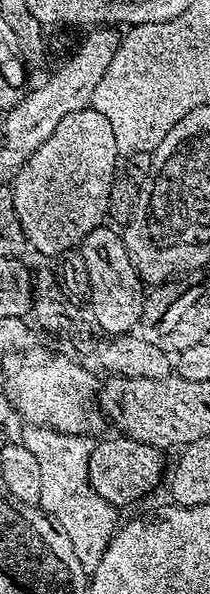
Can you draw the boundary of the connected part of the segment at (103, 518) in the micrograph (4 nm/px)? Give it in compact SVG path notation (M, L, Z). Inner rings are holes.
M36 425L27 430L20 437L20 441L28 447L28 451L32 451L36 463L40 465L38 505L62 533L68 535L68 543L72 543L72 551L76 551L80 567L84 567L87 575L94 573L100 559L104 559L108 543L114 538L116 526L119 524L119 510L109 505L90 482L88 463L92 441L89 441L89 436L59 433L57 429L45 425Z

